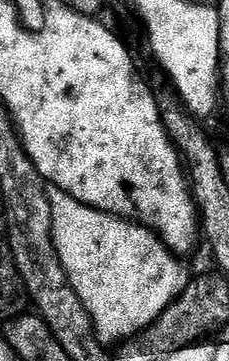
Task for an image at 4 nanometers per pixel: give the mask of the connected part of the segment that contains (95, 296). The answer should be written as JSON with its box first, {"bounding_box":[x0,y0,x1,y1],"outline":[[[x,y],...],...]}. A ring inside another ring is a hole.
{"bounding_box":[51,197,186,343],"outline":[[[74,197],[54,199],[51,240],[69,285],[89,315],[92,332],[101,341],[121,343],[136,338],[186,287],[180,260],[150,230],[81,205]]]}

